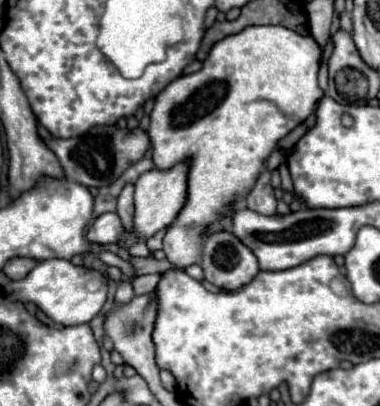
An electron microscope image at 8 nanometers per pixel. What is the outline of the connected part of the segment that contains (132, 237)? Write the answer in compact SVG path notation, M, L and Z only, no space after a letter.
M181 162L165 172L161 170L149 170L139 176L135 182L135 216L133 216L133 228L123 230L123 238L119 244L127 250L131 250L137 242L147 242L155 232L167 228L175 216L179 214L181 206L185 204L187 196L187 162Z

